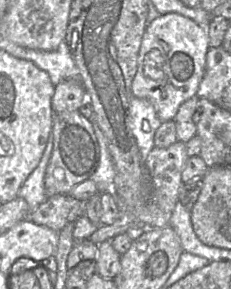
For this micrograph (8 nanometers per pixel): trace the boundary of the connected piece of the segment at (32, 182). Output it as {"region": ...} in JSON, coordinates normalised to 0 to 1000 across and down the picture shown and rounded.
{"region":[[[221,453],[169,567],[104,626],[87,647],[87,657],[78,661],[78,682],[117,699],[130,737],[208,685],[190,647],[190,609],[199,578],[221,543],[229,488],[234,481]]]}

